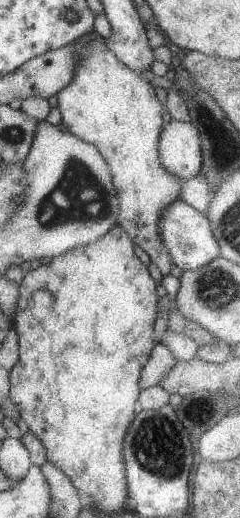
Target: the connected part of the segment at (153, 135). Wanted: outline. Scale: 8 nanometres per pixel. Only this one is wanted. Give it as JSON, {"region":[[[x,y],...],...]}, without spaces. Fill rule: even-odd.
{"region":[[[93,31],[74,39],[74,43],[79,46],[76,49],[79,51],[78,60],[74,63],[73,75],[70,77],[70,80],[67,82],[65,87],[62,87],[56,93],[56,100],[58,101],[58,110],[60,111],[60,117],[62,119],[62,124],[67,127],[67,132],[77,136],[79,139],[86,141],[88,144],[93,144],[97,151],[103,156],[103,159],[106,161],[106,164],[110,169],[110,176],[112,179],[112,184],[114,190],[117,194],[118,199],[118,216],[117,223],[119,227],[127,233],[129,239],[138,245],[145,251],[145,253],[149,256],[150,262],[157,267],[160,271],[160,275],[164,276],[169,274],[171,271],[171,267],[173,265],[171,256],[168,254],[167,248],[163,245],[163,242],[160,238],[160,233],[158,232],[158,219],[160,214],[160,209],[165,207],[168,203],[171,203],[175,198],[178,197],[178,193],[180,192],[180,185],[182,183],[181,179],[179,179],[176,175],[170,174],[168,171],[165,171],[165,168],[159,163],[159,154],[158,154],[158,135],[161,131],[161,128],[164,126],[163,119],[161,118],[161,110],[164,106],[159,103],[155,87],[151,86],[151,84],[145,81],[144,78],[139,76],[139,73],[133,71],[130,67],[123,65],[116,57],[115,54],[105,45],[105,39],[99,36],[97,33]]]}

